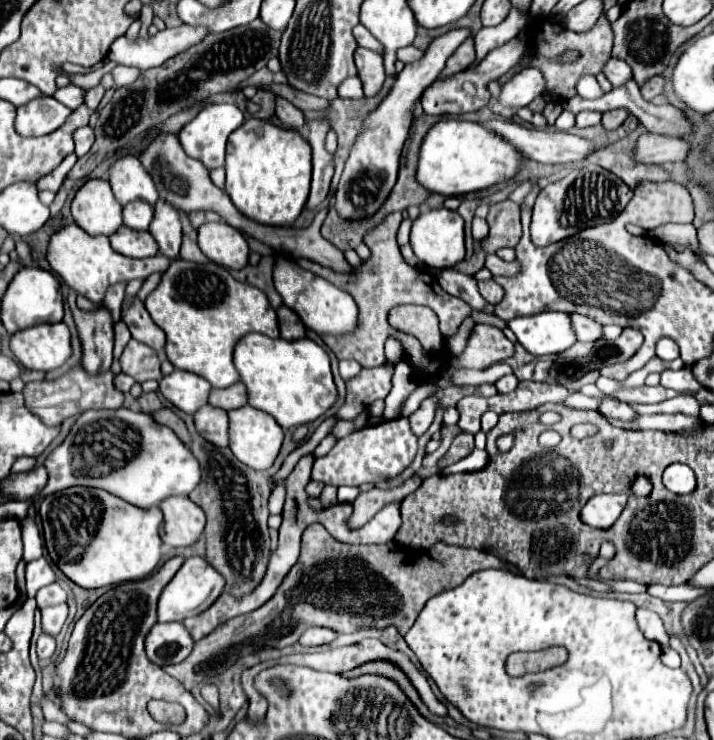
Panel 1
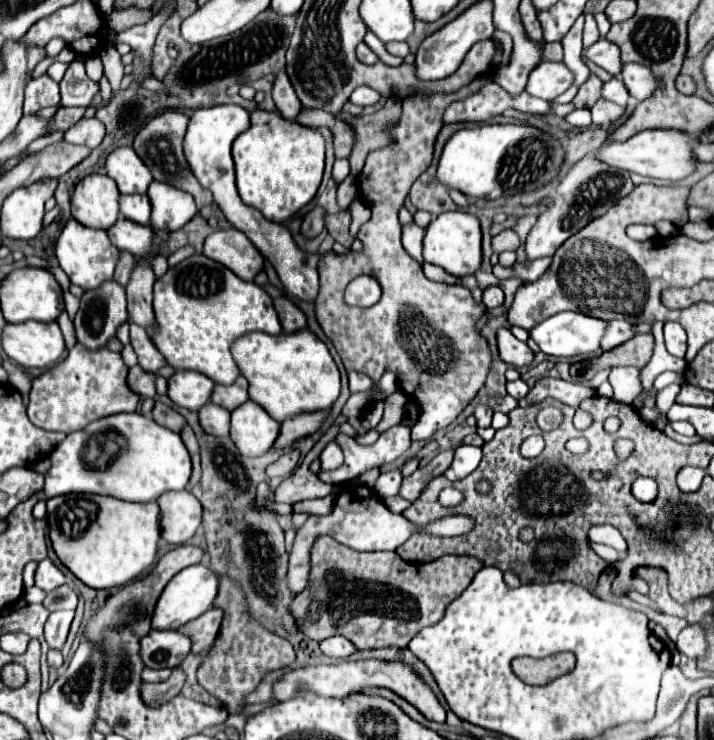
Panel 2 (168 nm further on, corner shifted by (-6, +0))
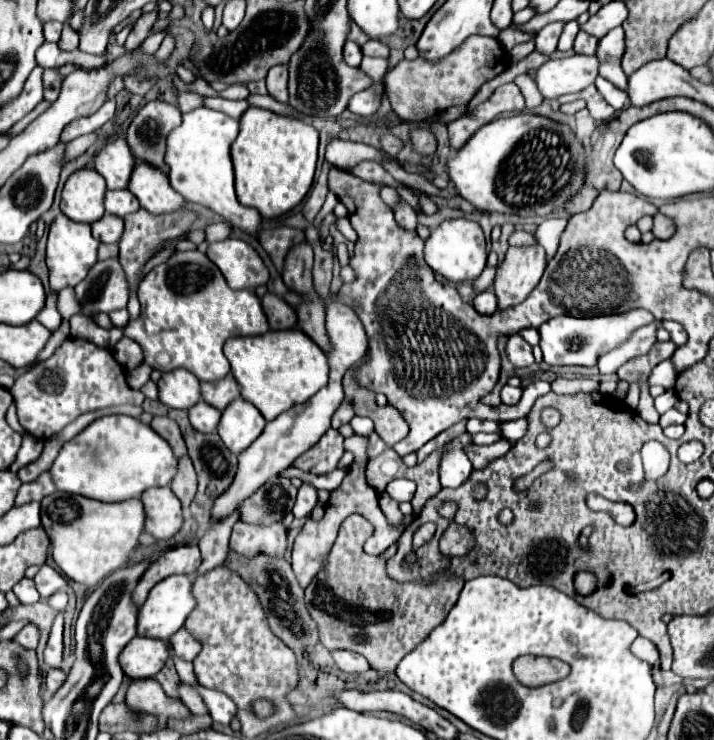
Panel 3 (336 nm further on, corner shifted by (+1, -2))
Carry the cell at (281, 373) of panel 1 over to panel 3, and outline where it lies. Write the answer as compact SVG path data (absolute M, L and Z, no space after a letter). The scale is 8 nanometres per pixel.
M270 330L262 336L228 338L224 344L224 356L242 388L242 398L252 402L268 422L294 404L306 402L328 384L326 354L302 330Z

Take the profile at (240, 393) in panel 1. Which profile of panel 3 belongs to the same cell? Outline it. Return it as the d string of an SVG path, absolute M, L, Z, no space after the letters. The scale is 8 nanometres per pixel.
M232 374L218 382L202 382L202 400L218 410L224 410L236 398L240 398L240 386Z

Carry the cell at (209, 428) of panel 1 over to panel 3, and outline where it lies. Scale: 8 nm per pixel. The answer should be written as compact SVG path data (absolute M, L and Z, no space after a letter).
M200 400L198 404L194 404L190 410L188 410L188 416L190 416L190 424L194 428L198 428L198 432L216 432L218 424L220 424L220 416L222 412L218 412L216 408L210 408L210 404L206 404L204 400Z

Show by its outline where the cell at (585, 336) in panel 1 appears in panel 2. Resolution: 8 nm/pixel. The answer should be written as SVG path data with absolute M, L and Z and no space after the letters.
M619 320L619 322L609 322L609 330L601 342L603 350L613 350L621 344L625 344L627 340L631 340L635 336L633 332L633 324L629 324L627 320Z

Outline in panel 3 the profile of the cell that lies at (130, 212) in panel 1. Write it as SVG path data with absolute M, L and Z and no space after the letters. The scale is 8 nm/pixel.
M112 190L112 192L106 192L104 206L106 206L108 214L124 218L132 212L138 212L140 202L138 202L138 198L134 198L130 194L130 190Z

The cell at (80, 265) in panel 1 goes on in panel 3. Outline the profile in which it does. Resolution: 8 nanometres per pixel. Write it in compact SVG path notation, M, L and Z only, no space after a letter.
M58 214L50 226L48 248L46 248L46 264L50 270L50 288L62 290L66 286L80 284L86 278L88 270L98 260L98 246L100 246L100 242L96 238L92 238L90 224L78 224L78 222L72 222L70 218L66 218L64 214Z

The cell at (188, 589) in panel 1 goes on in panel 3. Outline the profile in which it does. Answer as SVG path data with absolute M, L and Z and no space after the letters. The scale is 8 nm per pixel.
M168 576L164 578L158 586L154 586L148 594L148 600L144 602L142 610L138 612L138 634L140 636L150 636L150 638L162 638L168 640L174 632L178 632L192 608L196 606L196 598L192 594L192 578L190 576Z

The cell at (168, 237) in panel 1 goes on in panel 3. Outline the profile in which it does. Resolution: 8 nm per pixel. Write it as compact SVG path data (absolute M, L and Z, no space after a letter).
M136 164L128 190L140 200L140 206L154 216L176 212L186 204L186 200L174 192L168 178L148 164Z

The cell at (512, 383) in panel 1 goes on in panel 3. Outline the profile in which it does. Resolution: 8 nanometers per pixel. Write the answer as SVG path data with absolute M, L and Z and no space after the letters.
M506 384L502 388L502 402L504 404L516 404L520 400L520 396L522 396L522 388L514 388L510 384Z

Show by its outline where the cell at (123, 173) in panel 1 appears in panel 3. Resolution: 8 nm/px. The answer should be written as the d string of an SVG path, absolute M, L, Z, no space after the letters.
M124 136L108 142L96 156L94 168L106 180L108 190L128 188L134 170L134 158L130 158L130 148Z

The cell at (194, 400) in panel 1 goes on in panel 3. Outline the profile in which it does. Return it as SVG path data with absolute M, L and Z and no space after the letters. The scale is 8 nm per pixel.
M178 368L162 374L158 380L158 392L162 404L188 410L200 400L200 380L192 372Z

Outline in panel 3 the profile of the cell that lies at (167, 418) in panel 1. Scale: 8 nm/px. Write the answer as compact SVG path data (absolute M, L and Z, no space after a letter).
M182 456L182 460L178 460L178 474L172 480L170 488L180 498L184 510L188 512L188 506L196 494L196 472L188 456Z

